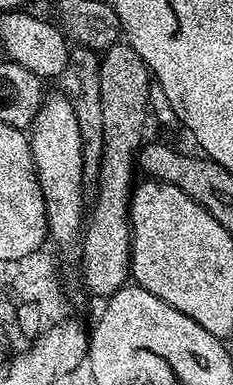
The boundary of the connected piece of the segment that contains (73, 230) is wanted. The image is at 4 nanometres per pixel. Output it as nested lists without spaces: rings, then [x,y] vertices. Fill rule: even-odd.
[[[47,96],[42,102],[40,111],[35,115],[34,122],[30,124],[28,136],[34,172],[38,174],[40,191],[44,195],[46,232],[49,240],[51,242],[54,240],[62,249],[77,250],[84,232],[84,210],[88,201],[82,198],[84,159],[73,100],[69,96],[67,98]]]

